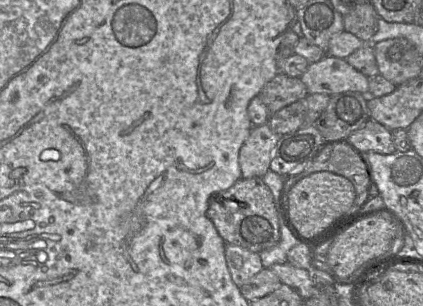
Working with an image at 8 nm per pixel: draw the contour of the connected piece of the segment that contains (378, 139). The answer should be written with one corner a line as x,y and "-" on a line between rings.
369,119
348,139
360,152
393,154
397,151
392,140
391,130
373,119

